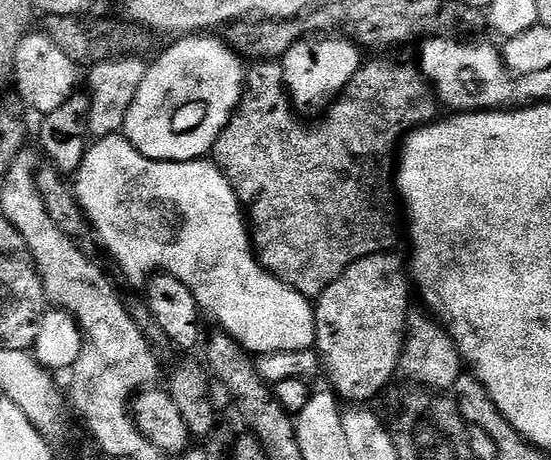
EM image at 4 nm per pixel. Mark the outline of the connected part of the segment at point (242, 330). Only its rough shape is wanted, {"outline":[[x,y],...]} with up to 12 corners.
{"outline":[[122,133],[73,175],[131,286],[193,292],[252,356],[310,350],[312,303],[256,258],[211,160]]}

